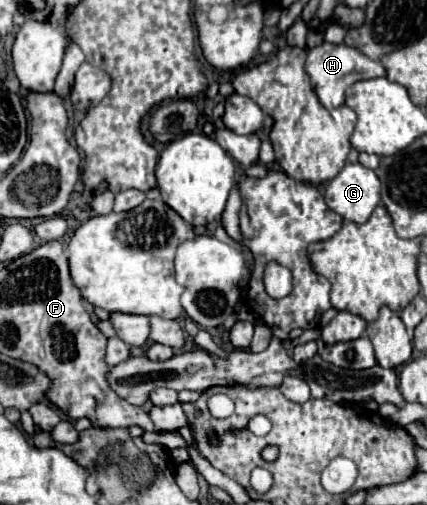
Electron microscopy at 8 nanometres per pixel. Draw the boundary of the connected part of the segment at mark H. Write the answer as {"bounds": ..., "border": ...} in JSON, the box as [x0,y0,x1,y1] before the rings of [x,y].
{"bounds":[305,42,385,110],"border":[[[321,42],[319,46],[313,46],[313,48],[307,50],[305,72],[309,76],[311,88],[315,88],[319,102],[327,110],[333,110],[333,108],[343,104],[345,90],[351,84],[355,84],[359,80],[367,80],[367,78],[385,76],[385,68],[381,66],[381,62],[375,62],[375,60],[367,58],[365,54],[359,54],[355,48],[349,48],[345,44],[331,44],[331,42]]]}

